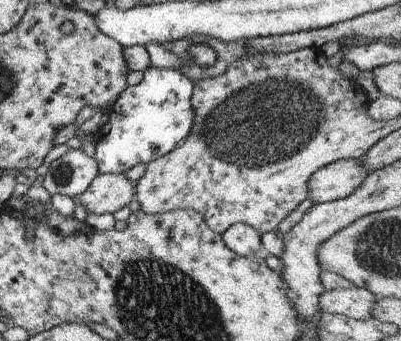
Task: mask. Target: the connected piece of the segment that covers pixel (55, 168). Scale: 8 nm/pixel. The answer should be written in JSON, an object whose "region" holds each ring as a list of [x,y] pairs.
{"region":[[[72,150],[60,158],[51,158],[42,181],[44,189],[53,196],[60,194],[77,198],[84,193],[91,181],[98,175],[95,159],[89,157],[84,150]]]}

